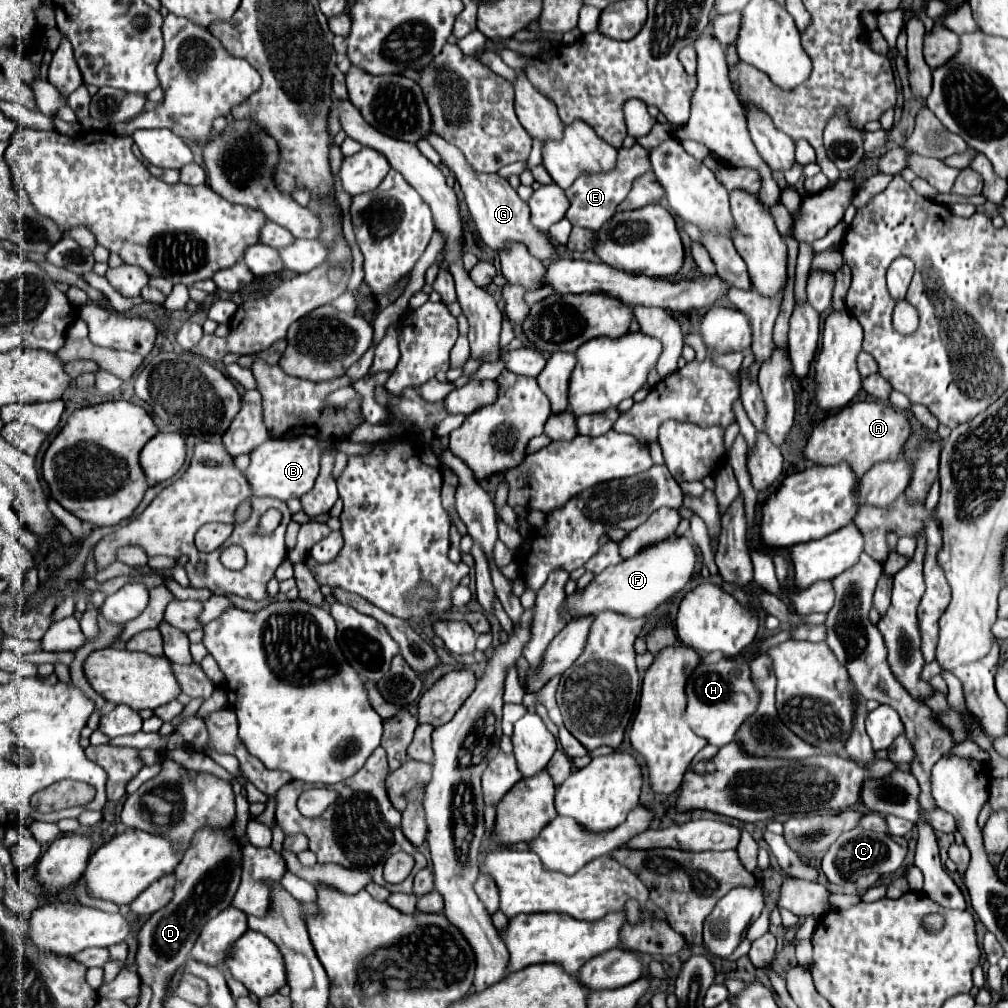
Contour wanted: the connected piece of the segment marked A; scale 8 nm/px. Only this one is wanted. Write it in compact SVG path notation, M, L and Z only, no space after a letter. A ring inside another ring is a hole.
M859 401L847 405L839 413L823 419L807 439L803 449L805 459L817 465L837 465L847 463L857 479L865 475L875 463L899 459L903 453L903 443L907 441L911 425L905 415L895 411L883 401Z

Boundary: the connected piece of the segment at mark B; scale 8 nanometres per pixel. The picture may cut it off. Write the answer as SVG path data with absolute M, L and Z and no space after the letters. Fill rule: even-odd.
M299 435L293 439L275 439L263 443L250 454L251 462L245 471L245 477L251 481L255 495L277 497L289 501L291 497L301 497L313 489L313 483L319 475L321 447L311 435ZM267 463L267 465L265 465Z

